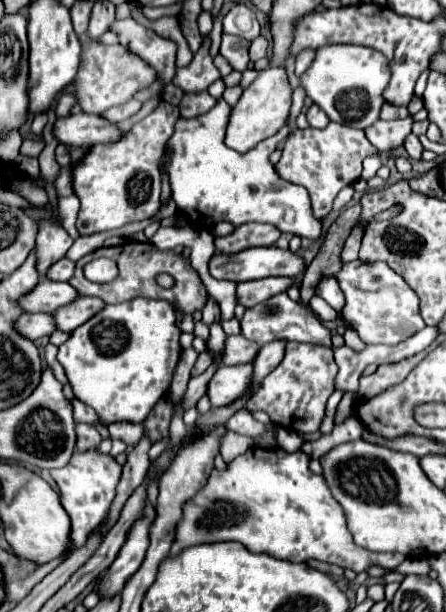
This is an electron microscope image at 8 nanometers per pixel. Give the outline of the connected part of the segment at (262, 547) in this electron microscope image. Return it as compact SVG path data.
M250 448L246 454L236 456L232 462L226 464L226 470L212 470L208 476L208 484L204 484L196 498L184 504L184 518L180 518L176 526L176 538L170 548L170 556L180 554L184 548L198 546L198 544L214 544L214 542L240 542L250 552L256 554L272 554L274 558L288 560L288 562L308 562L320 560L328 564L336 564L340 568L350 568L354 572L362 572L370 566L382 566L394 570L404 556L394 556L388 552L368 552L352 542L352 534L346 528L344 508L332 498L328 484L322 476L314 474L308 468L308 454L304 452L286 452L282 448Z

